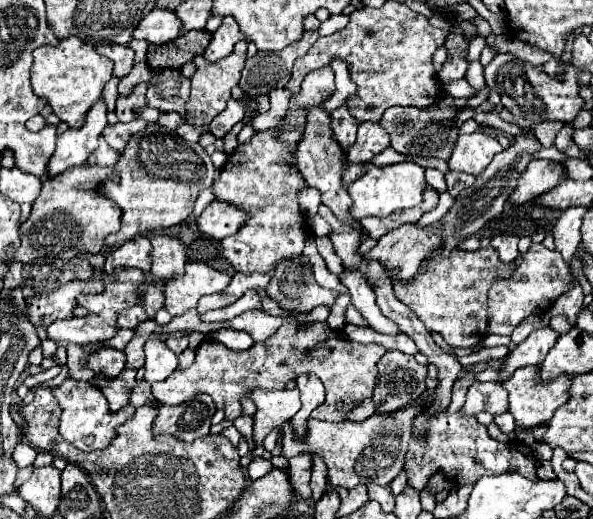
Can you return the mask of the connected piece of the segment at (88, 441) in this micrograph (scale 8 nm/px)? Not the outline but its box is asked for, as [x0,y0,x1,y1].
[51,376,135,452]

